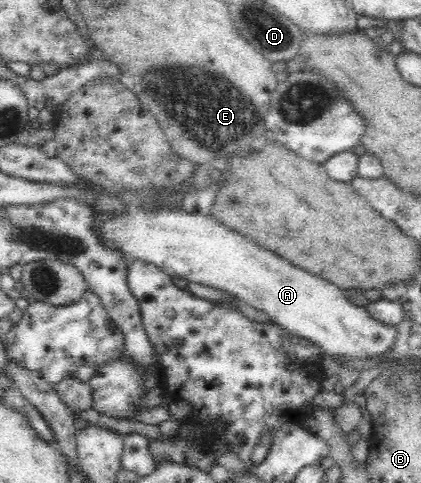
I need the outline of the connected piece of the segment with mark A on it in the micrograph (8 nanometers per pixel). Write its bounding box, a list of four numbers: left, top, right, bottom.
[93,206,395,358]

